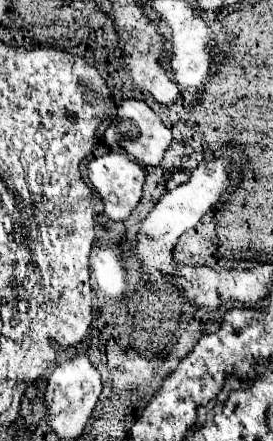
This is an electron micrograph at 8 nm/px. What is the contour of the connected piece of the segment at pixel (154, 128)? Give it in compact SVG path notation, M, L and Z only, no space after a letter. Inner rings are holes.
M124 99L116 111L116 117L108 125L104 139L112 151L124 151L124 153L132 155L142 165L160 165L166 149L170 147L172 133L170 133L170 129L166 129L162 119L148 107L146 101Z

